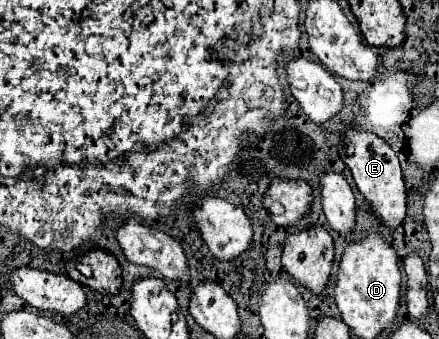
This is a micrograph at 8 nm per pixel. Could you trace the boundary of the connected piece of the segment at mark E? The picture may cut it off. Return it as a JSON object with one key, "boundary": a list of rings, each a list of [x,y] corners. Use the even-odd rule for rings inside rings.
{"boundary":[[[357,128],[345,132],[345,142],[353,146],[353,152],[343,154],[343,160],[349,166],[349,170],[353,174],[353,180],[357,184],[359,192],[369,202],[373,214],[377,216],[377,220],[383,226],[387,226],[391,230],[401,228],[403,222],[405,222],[405,216],[407,216],[407,190],[405,190],[405,180],[403,180],[403,174],[401,174],[397,154],[379,136],[375,136],[371,132],[357,130]]]}

